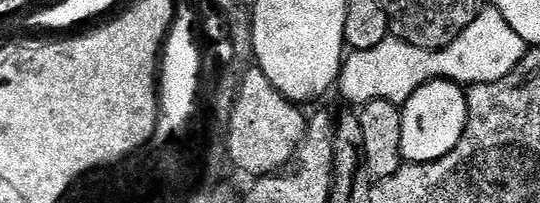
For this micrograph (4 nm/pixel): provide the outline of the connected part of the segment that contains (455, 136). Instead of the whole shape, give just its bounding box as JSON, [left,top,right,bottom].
[402,80,468,163]

